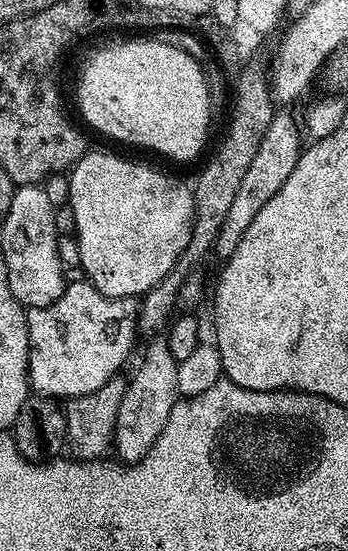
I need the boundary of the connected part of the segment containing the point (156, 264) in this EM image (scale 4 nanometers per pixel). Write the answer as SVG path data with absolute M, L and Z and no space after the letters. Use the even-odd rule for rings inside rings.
M86 150L84 157L72 167L68 172L69 176L69 201L68 210L73 210L73 223L77 226L77 255L81 258L81 267L85 270L84 278L92 283L99 293L107 297L116 299L132 299L146 295L175 265L175 261L187 249L187 241L191 237L191 225L193 224L193 188L187 182L180 183L177 179L172 179L169 175L164 175L161 171L156 171L153 167L148 167L145 163L136 163L133 159L124 159L121 155L112 155L109 151Z

